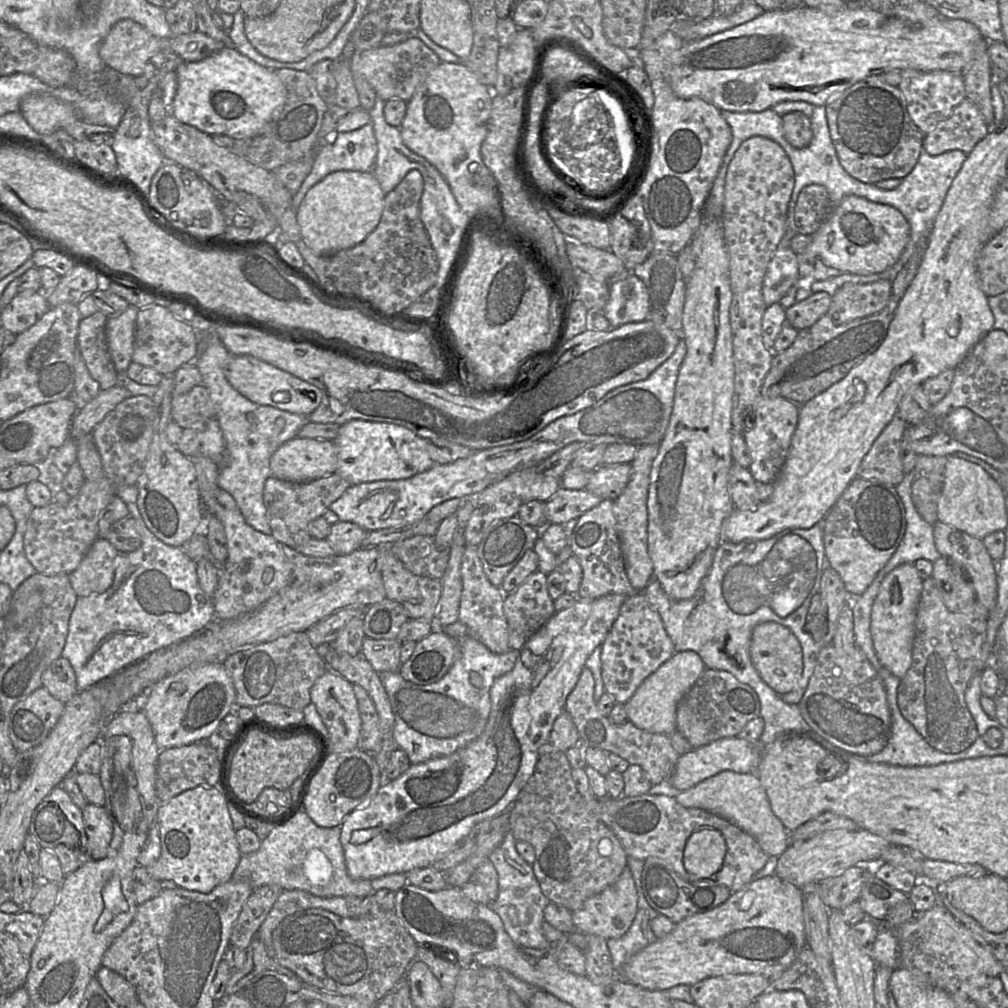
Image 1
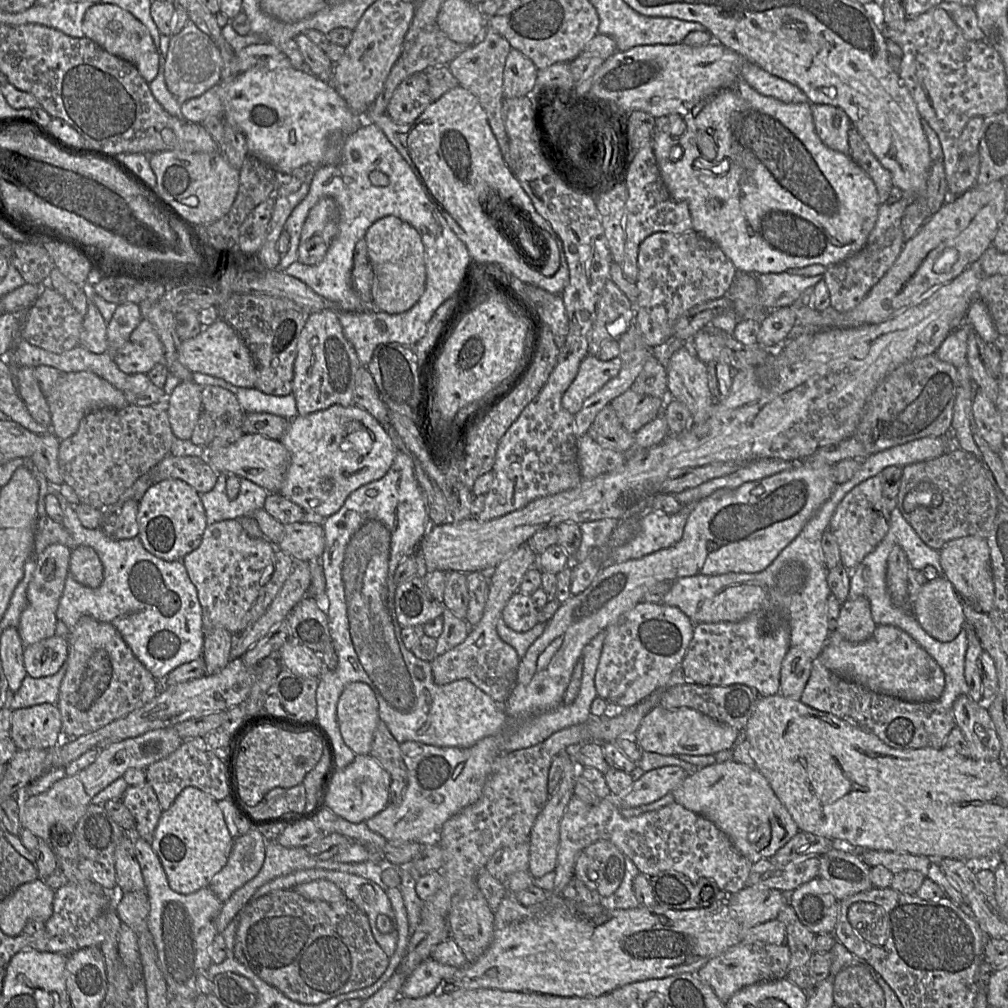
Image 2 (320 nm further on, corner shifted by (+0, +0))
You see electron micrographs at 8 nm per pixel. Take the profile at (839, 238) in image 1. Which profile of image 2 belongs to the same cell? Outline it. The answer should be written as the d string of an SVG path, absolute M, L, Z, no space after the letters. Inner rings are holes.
M741 77L687 112L657 118L652 134L652 146L658 168L669 194L675 201L688 204L693 230L716 244L732 261L738 272L747 274L782 273L813 264L823 265L827 268L836 265L860 251L867 244L868 237L878 219L880 202L875 183L850 155L832 150L821 141L815 131L811 103L784 103L773 97L764 96ZM699 132L708 133L716 144L716 157L711 161L705 161L702 158L702 152L698 146ZM724 159L728 159L730 162L729 170L723 175L715 174L713 168Z

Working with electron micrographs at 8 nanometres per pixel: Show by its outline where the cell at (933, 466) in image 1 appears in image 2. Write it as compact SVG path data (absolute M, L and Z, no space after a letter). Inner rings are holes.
M960 448L937 458L905 466L897 507L924 543L939 552L946 543L957 538L978 536L987 539L1001 509L995 489L982 465L972 453ZM922 482L933 484L941 492L942 502L937 507L918 507L912 512L907 512L903 505L904 498Z

